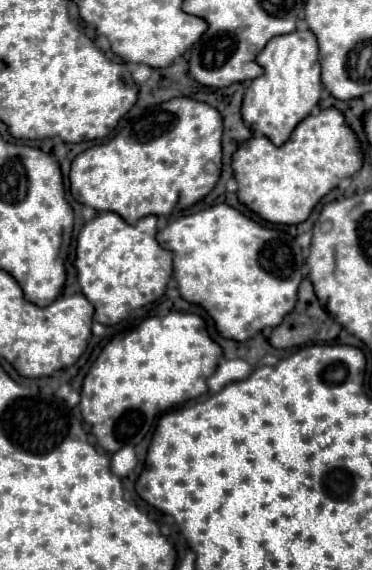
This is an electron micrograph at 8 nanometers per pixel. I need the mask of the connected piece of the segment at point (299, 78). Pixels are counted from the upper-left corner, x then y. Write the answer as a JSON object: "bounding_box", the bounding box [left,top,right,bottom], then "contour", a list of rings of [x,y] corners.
{"bounding_box":[242,30,322,146],"contour":[[[310,30],[276,36],[258,54],[256,62],[264,68],[264,74],[252,80],[250,88],[246,90],[242,118],[254,134],[264,134],[272,140],[272,144],[282,146],[298,122],[302,122],[320,100],[322,80],[316,36]]]}

